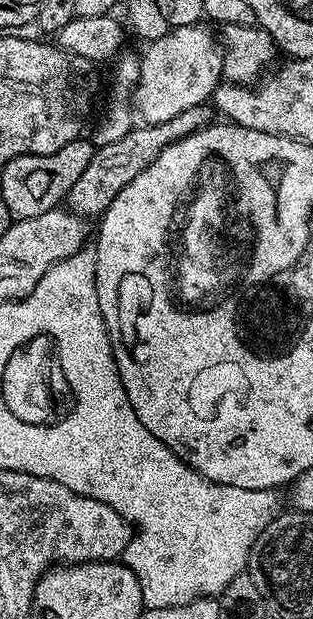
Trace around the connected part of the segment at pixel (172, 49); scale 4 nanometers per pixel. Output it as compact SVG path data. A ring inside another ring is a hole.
M200 25L190 27L169 28L166 35L157 41L147 42L148 50L142 53L140 60L140 74L134 90L134 109L139 120L145 125L166 123L166 119L174 119L181 111L189 107L198 107L205 104L216 91L216 86L221 84L224 55L222 45L210 30Z

